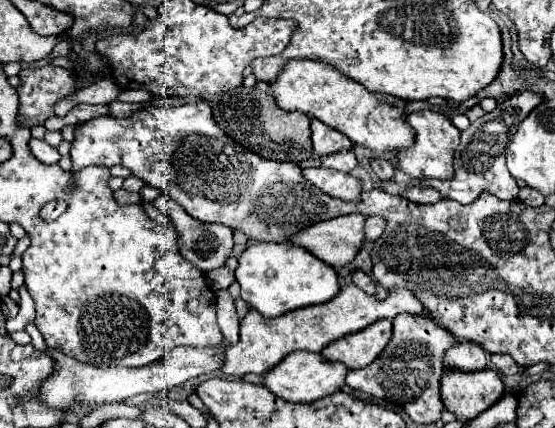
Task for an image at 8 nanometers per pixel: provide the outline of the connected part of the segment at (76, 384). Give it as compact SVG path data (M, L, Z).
M218 291L218 325L222 331L222 341L212 347L212 349L188 349L188 347L176 347L170 353L166 353L160 361L154 361L152 365L140 367L140 369L100 369L94 365L84 365L80 361L72 361L72 357L62 357L62 353L58 351L50 351L44 345L44 339L40 335L40 331L36 329L34 321L30 321L26 325L26 333L32 337L32 345L44 353L48 353L50 357L54 357L58 361L56 373L52 377L48 377L40 389L42 397L46 403L50 403L52 407L66 407L70 403L76 405L98 405L104 401L116 403L116 401L124 401L128 397L140 395L140 393L156 393L156 391L168 391L180 383L184 383L186 379L194 379L194 377L202 377L206 373L218 373L224 365L224 355L228 351L228 347L236 345L240 339L240 319L236 315L236 309L232 303L228 303L228 291Z

